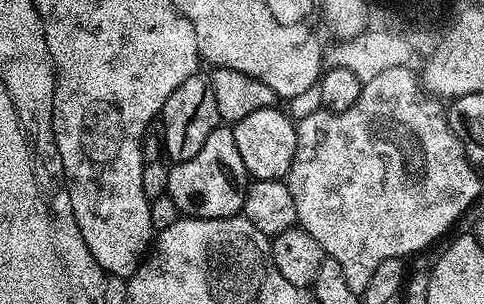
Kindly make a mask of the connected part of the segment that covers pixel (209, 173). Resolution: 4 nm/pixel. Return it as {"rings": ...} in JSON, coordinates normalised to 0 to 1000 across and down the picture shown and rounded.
{"rings":[[[450,411],[419,464],[419,490],[395,530],[357,536],[341,612],[347,651],[357,658],[376,711],[403,720],[477,720],[500,704],[506,645],[490,618],[481,576],[508,572],[502,516],[486,477],[481,418]]]}

